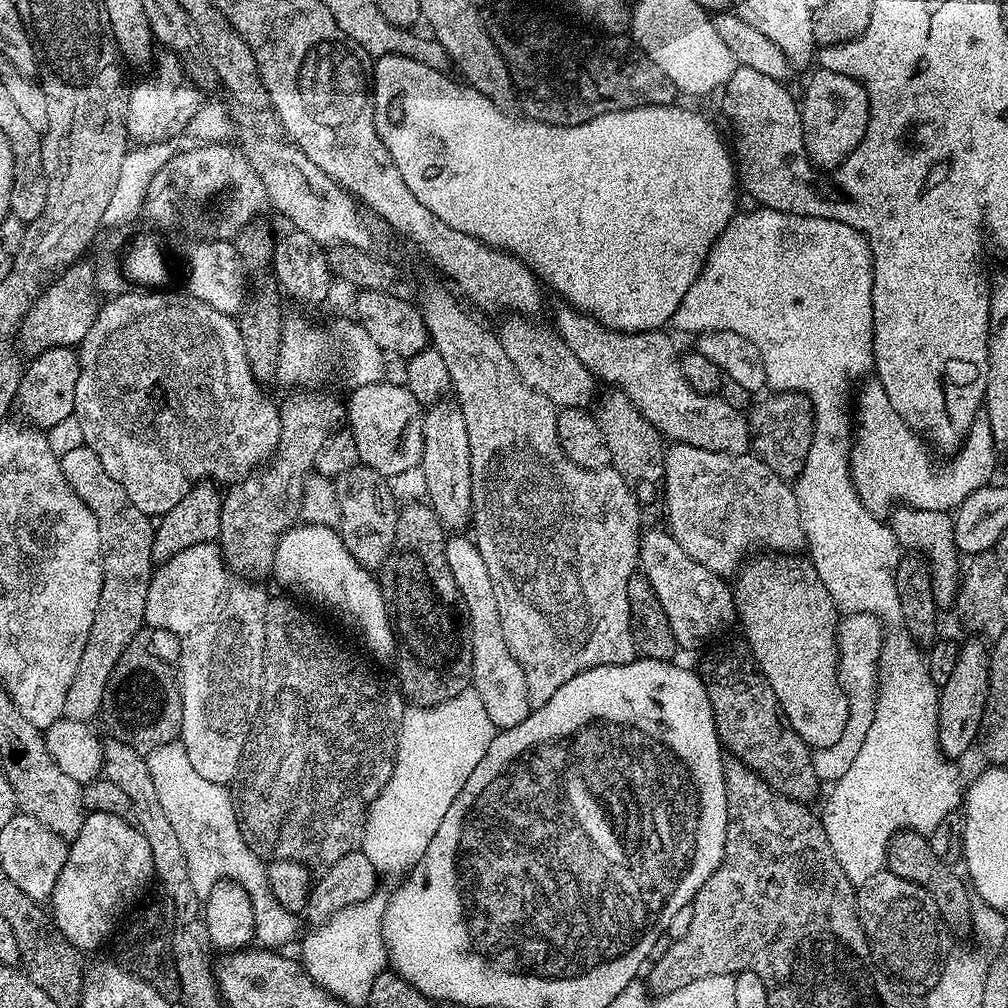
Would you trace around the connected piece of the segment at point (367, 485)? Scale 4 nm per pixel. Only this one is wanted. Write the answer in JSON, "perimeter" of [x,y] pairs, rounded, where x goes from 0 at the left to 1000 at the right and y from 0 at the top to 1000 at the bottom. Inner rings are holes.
{"perimeter":[[[350,462],[332,473],[333,493],[337,507],[335,530],[350,554],[360,563],[376,565],[387,550],[395,511],[395,499],[389,493],[388,479],[369,464]]]}

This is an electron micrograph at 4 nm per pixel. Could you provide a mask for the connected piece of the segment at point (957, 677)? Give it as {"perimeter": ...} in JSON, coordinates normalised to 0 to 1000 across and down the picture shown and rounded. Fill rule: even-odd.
{"perimeter":[[[964,633],[961,639],[953,638],[949,649],[949,660],[943,666],[942,675],[933,684],[931,700],[931,736],[938,751],[949,752],[960,746],[960,741],[969,737],[972,728],[974,708],[978,704],[980,691],[980,649],[981,644]]]}

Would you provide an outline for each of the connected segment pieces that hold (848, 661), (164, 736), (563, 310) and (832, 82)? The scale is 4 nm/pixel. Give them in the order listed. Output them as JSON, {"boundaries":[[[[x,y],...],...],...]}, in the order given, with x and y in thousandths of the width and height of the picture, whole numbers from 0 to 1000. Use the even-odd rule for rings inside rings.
{"boundaries":[[[[842,607],[832,616],[829,637],[833,641],[834,653],[831,669],[841,688],[841,711],[839,724],[835,724],[835,732],[825,740],[812,742],[807,745],[808,768],[815,776],[828,776],[843,764],[847,752],[851,752],[851,744],[855,744],[855,736],[859,736],[859,728],[867,716],[869,703],[869,684],[873,666],[873,647],[879,634],[878,620],[872,611],[864,611],[859,607]]],[[[140,625],[121,645],[117,661],[109,665],[105,688],[101,688],[98,713],[107,721],[106,729],[112,734],[125,736],[141,748],[152,746],[157,740],[176,733],[181,720],[181,692],[176,668],[155,648],[146,626]]],[[[556,304],[552,310],[551,328],[560,342],[569,351],[577,363],[585,367],[588,374],[600,382],[612,385],[621,391],[631,405],[651,425],[660,436],[668,439],[677,439],[701,448],[720,448],[723,452],[741,449],[744,444],[744,430],[742,415],[733,409],[722,397],[716,397],[713,392],[692,391],[677,372],[674,350],[662,328],[649,329],[614,329],[593,320],[585,312],[574,310],[566,304]]],[[[813,67],[802,79],[798,87],[798,99],[793,100],[794,120],[798,126],[798,148],[802,156],[806,158],[807,164],[813,169],[824,169],[830,167],[834,161],[847,150],[855,141],[861,124],[861,94],[857,84],[848,79],[846,75],[831,73],[827,69]]]]}

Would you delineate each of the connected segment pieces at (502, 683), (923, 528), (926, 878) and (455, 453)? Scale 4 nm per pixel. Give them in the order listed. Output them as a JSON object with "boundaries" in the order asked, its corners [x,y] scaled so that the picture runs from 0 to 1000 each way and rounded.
{"boundaries":[[[[448,530],[443,533],[440,549],[446,563],[446,569],[460,592],[460,601],[464,608],[464,625],[468,628],[468,677],[482,708],[486,708],[489,723],[499,724],[514,720],[525,708],[524,686],[520,663],[506,649],[502,641],[502,632],[498,629],[498,617],[494,613],[494,597],[490,594],[490,581],[486,578],[486,569],[482,566],[482,558],[474,550],[474,542],[467,531]]],[[[889,502],[883,509],[883,523],[894,545],[904,546],[921,557],[921,562],[925,564],[925,584],[930,600],[943,600],[951,588],[954,570],[954,549],[948,545],[946,538],[945,513],[931,506]]],[[[894,823],[885,830],[881,838],[880,864],[891,867],[891,871],[899,871],[911,879],[918,881],[931,895],[933,910],[937,912],[938,918],[944,917],[959,918],[962,913],[962,900],[960,901],[960,889],[962,890],[961,880],[954,872],[953,866],[943,857],[931,851],[927,843],[921,838],[921,831],[918,826],[907,825],[904,823]]],[[[437,395],[421,409],[421,441],[416,471],[421,471],[424,499],[433,507],[433,515],[444,526],[456,526],[468,510],[468,471],[466,470],[466,438],[462,435],[462,415],[448,395]]]]}

